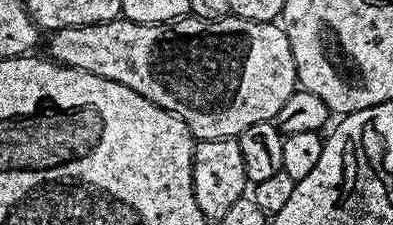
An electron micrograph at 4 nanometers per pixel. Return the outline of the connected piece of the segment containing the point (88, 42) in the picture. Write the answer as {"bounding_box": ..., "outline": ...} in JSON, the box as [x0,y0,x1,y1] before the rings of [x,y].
{"bounding_box":[46,17,298,141],"outline":[[[117,17],[108,23],[64,27],[61,31],[51,32],[47,39],[46,55],[53,63],[82,69],[134,89],[134,93],[177,115],[196,141],[234,139],[250,129],[250,125],[273,122],[278,109],[282,109],[298,90],[290,41],[283,26],[275,22],[259,23],[235,17],[206,21],[185,17],[170,23],[135,23]]]}

